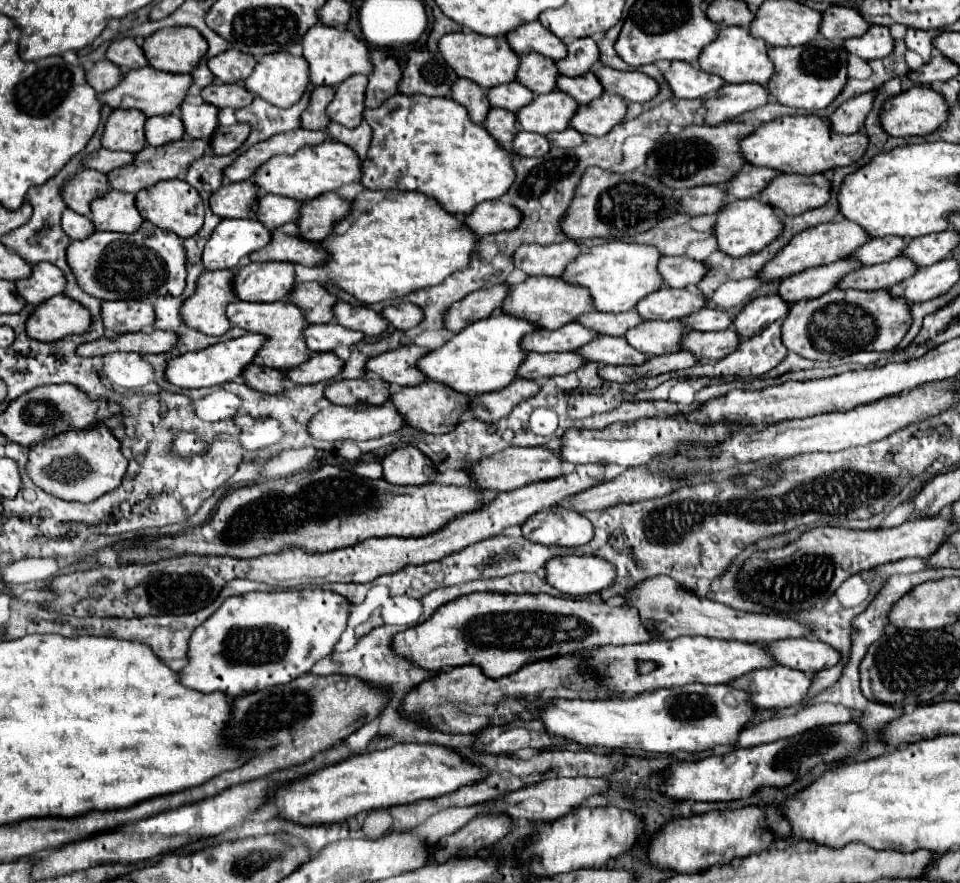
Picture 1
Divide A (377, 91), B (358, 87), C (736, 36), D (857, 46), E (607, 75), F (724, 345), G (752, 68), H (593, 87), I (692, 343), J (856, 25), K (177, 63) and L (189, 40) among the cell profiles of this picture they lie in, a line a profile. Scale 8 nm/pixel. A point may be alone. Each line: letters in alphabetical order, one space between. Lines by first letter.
A
B
C G
D
E
F I
H
J
K L

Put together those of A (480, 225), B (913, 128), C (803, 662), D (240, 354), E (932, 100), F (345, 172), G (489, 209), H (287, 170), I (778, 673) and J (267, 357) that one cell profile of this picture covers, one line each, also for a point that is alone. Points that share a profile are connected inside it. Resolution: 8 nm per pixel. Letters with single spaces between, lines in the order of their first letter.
A G
B E
C
D
F H
I
J

